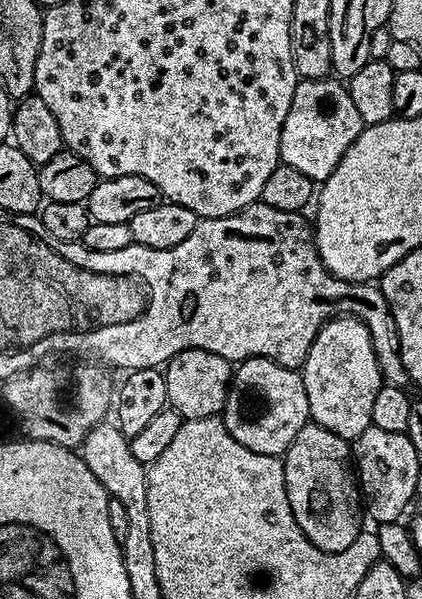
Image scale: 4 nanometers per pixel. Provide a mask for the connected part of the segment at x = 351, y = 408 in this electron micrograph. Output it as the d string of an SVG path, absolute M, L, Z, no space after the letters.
M333 317L320 329L300 374L310 404L310 419L352 443L372 423L374 400L384 384L369 329L356 317Z

